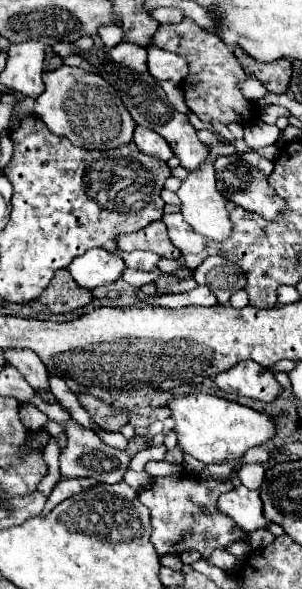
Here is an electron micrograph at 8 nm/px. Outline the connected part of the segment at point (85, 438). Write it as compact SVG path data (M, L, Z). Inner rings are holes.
M77 421L67 423L65 431L67 431L67 447L63 447L61 455L59 455L59 469L61 469L63 477L91 477L99 483L119 483L123 479L127 465L129 465L129 459L137 451L149 447L149 441L145 437L135 435L129 441L127 451L117 451L117 449L101 443L101 439L91 429L81 427Z

